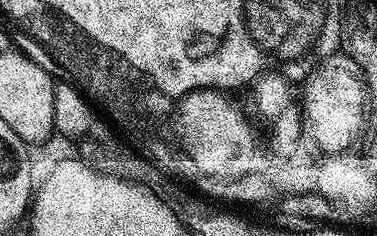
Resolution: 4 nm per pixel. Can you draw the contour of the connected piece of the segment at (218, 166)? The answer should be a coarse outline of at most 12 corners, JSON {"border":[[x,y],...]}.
{"border":[[193,94],[179,114],[184,151],[226,180],[254,171],[249,120]]}

